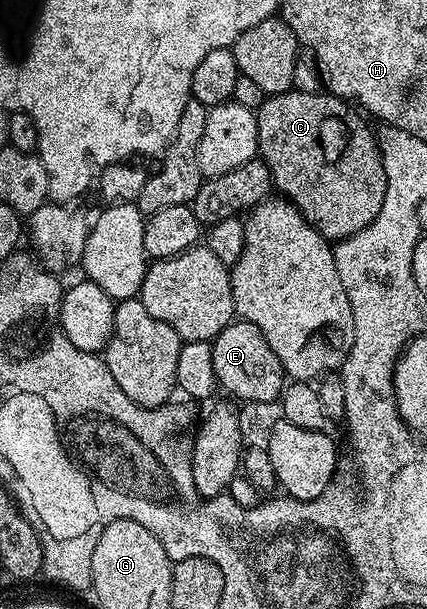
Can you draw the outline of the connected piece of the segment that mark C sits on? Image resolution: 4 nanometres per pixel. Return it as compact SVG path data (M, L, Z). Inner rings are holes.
M296 89L268 95L255 116L259 134L258 158L269 169L274 190L291 202L328 241L347 239L365 230L381 213L387 178L377 135L370 131L338 95Z

